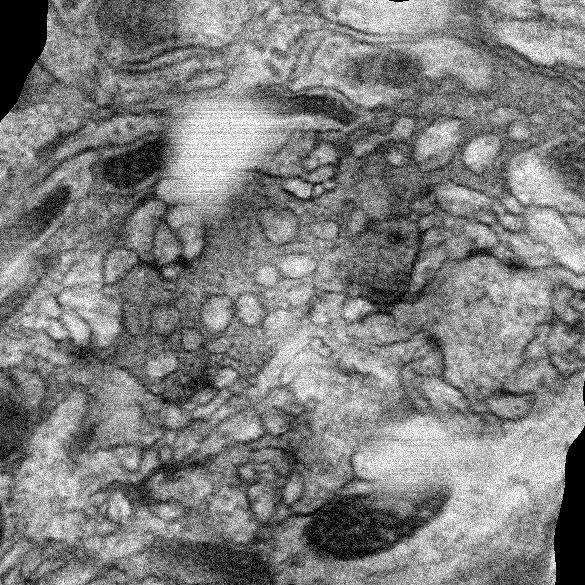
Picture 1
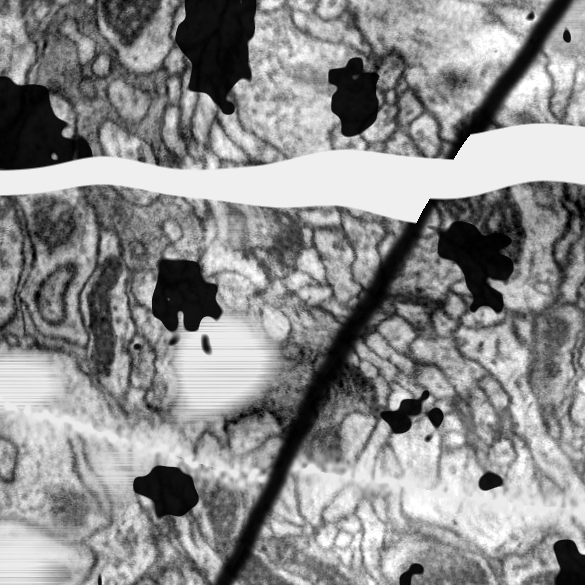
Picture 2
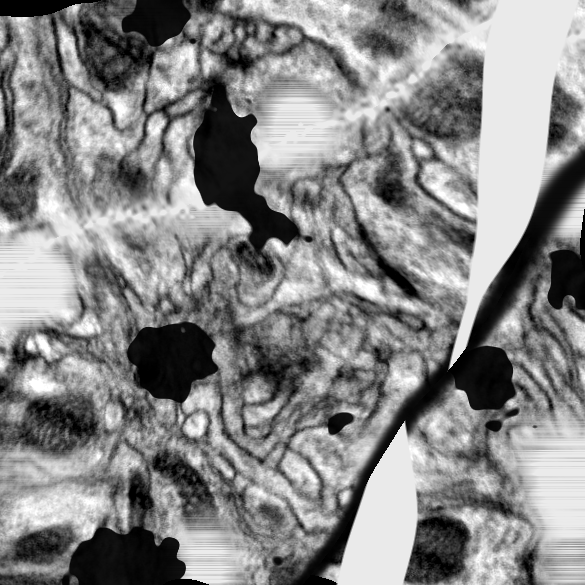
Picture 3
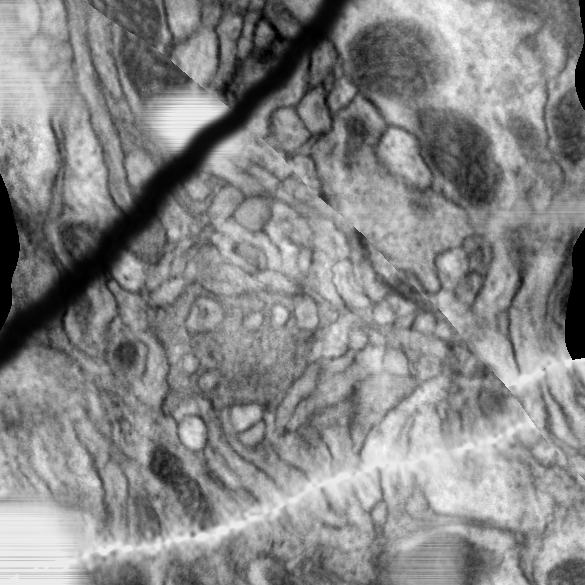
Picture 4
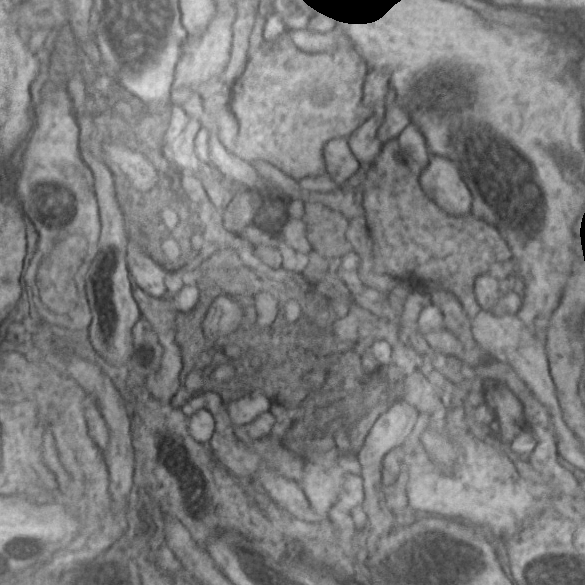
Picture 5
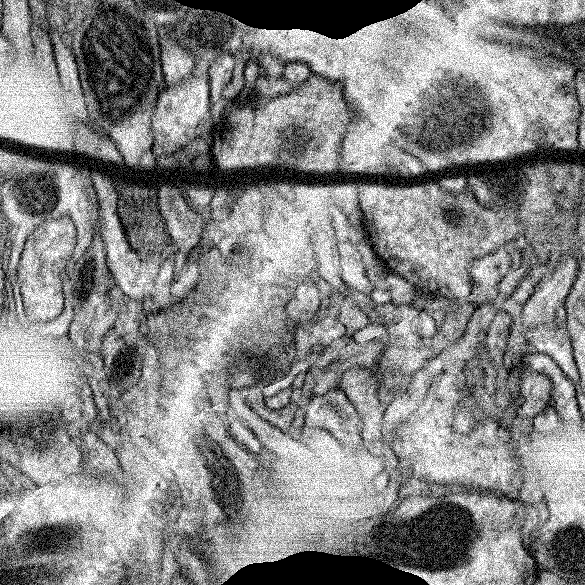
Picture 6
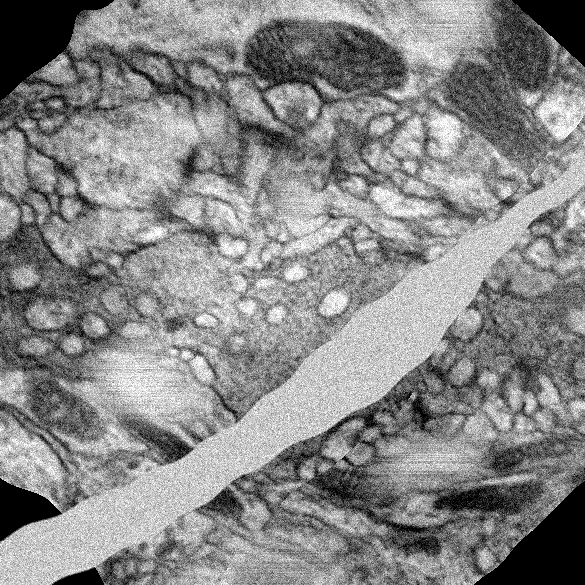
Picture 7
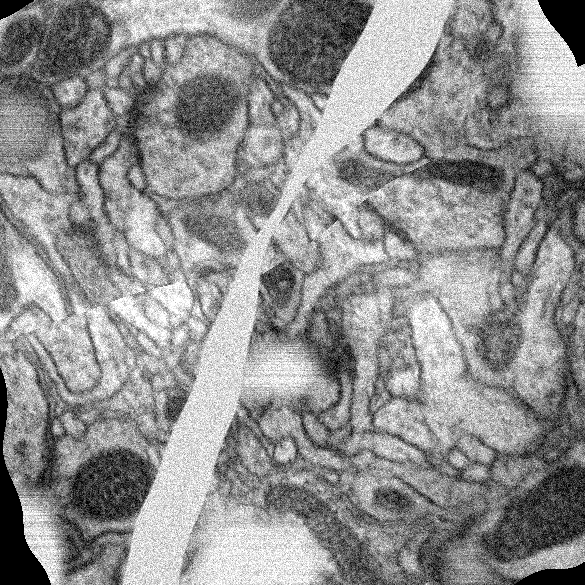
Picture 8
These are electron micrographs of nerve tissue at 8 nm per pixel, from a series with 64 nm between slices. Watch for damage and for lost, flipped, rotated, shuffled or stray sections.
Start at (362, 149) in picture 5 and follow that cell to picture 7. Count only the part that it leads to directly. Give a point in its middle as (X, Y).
(212, 113)

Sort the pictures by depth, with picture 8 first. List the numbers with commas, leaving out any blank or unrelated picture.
8, 3, 6, 4, 5, 2, 1, 7

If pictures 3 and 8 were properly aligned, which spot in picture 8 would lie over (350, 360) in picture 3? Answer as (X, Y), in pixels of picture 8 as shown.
(377, 328)

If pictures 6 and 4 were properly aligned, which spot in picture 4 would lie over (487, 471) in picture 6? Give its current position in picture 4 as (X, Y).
(487, 502)

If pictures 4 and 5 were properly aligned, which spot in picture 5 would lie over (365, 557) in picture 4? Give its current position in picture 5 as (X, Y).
(345, 553)

